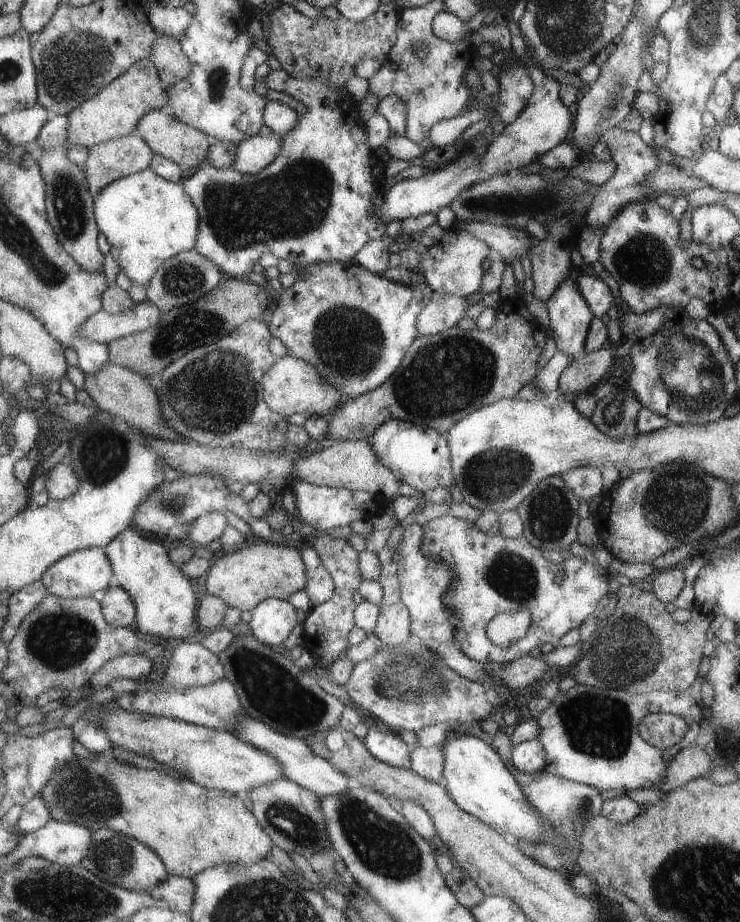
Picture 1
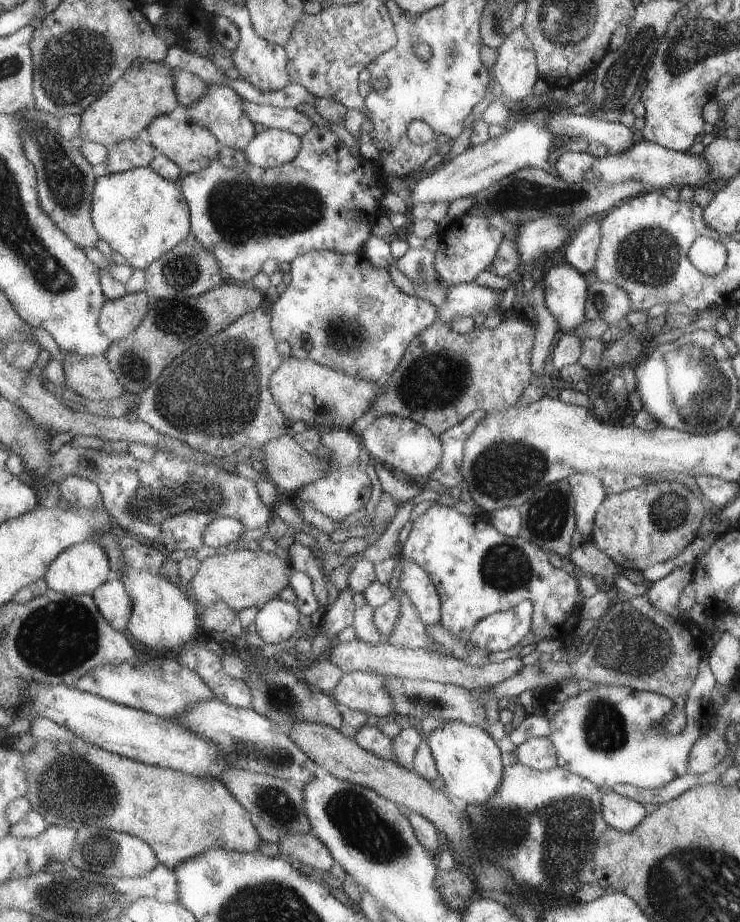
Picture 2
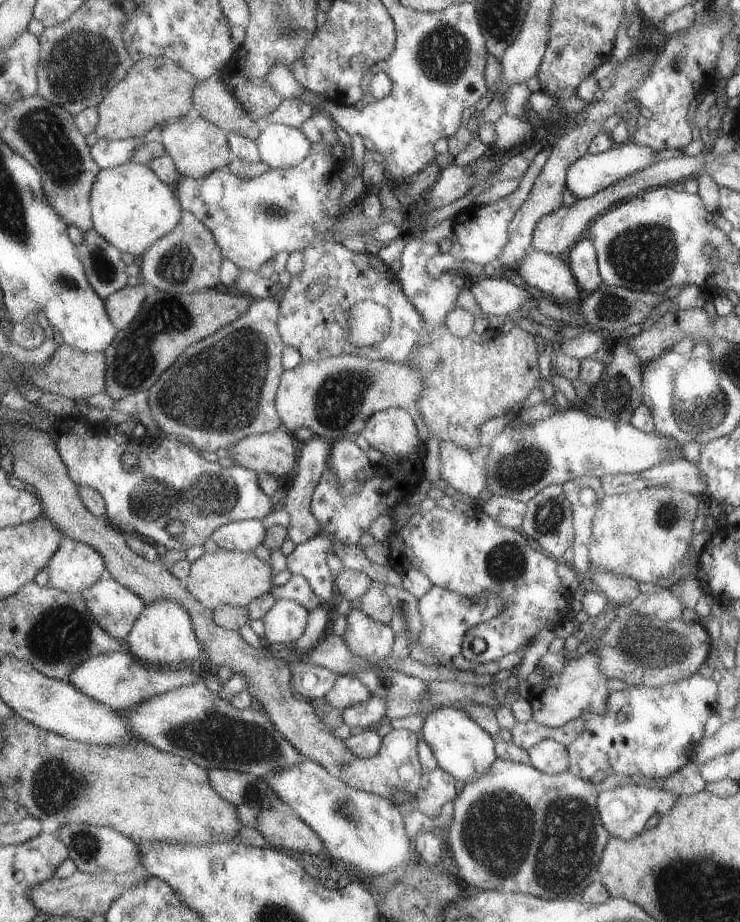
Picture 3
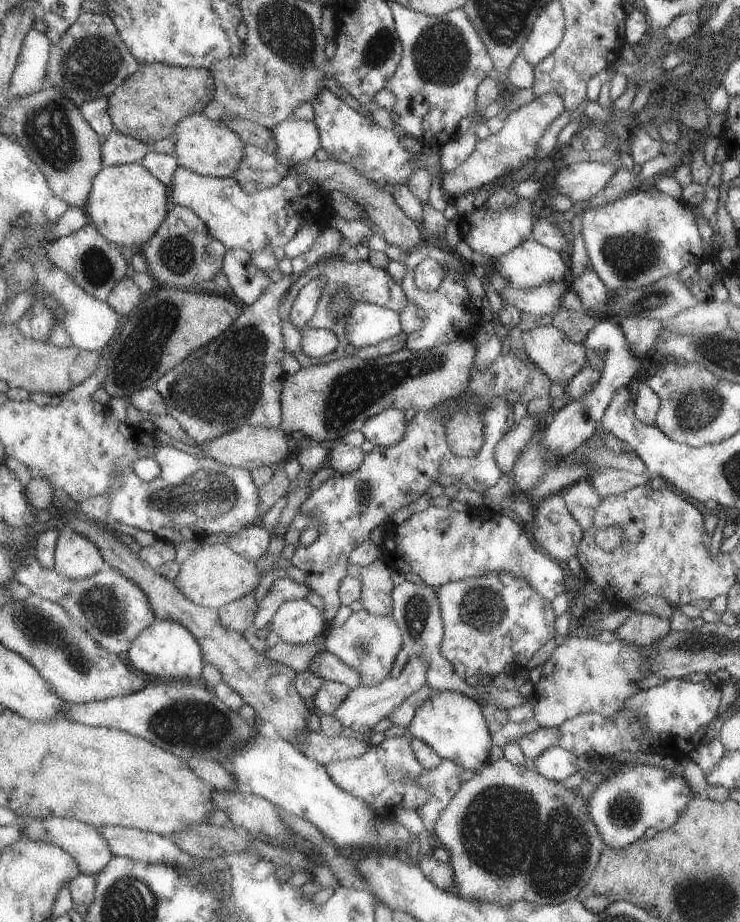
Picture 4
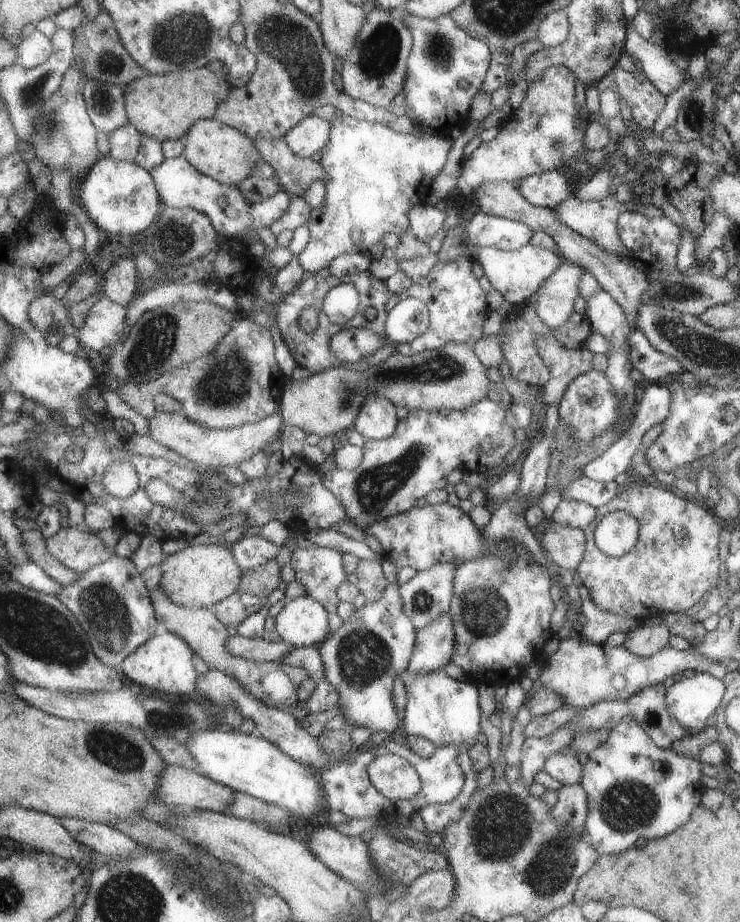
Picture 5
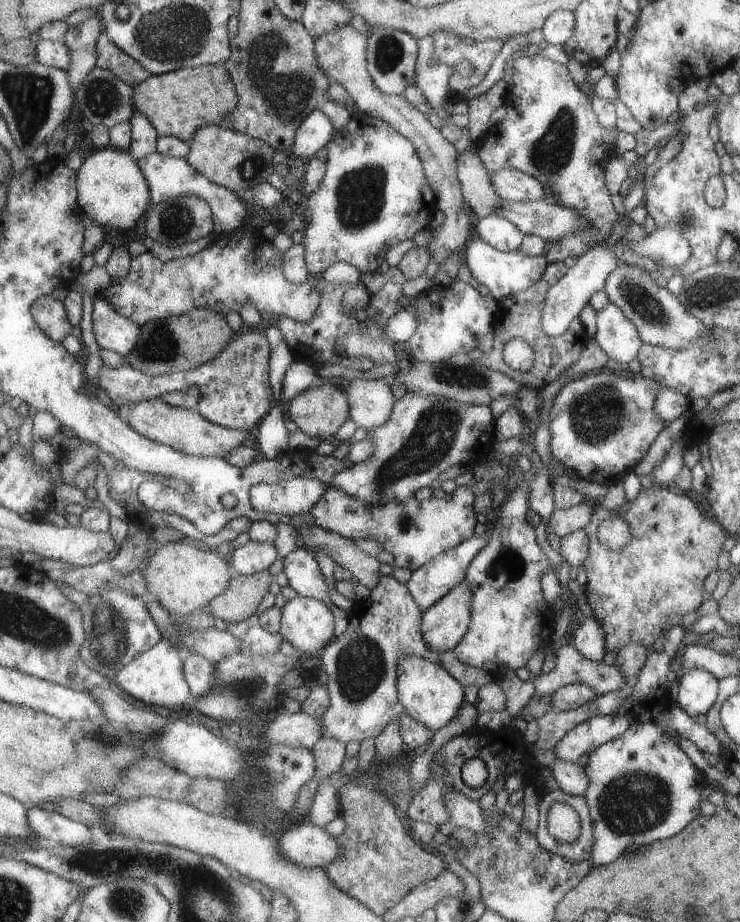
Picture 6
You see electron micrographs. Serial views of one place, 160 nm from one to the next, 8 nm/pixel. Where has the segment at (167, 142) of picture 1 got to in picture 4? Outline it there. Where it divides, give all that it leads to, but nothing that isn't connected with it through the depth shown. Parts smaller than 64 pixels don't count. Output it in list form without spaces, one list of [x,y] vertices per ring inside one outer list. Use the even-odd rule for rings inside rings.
[[[195,113],[185,117],[178,124],[173,138],[176,144],[175,156],[180,167],[187,167],[194,173],[208,177],[233,177],[246,158],[246,142],[223,120],[207,118],[206,114]]]

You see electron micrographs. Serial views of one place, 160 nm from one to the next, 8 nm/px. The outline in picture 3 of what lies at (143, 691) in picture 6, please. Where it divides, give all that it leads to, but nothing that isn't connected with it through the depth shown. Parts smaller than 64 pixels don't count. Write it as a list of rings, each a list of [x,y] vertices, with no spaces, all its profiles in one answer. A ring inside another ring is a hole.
[[[171,599],[147,604],[125,641],[135,656],[151,664],[163,664],[163,667],[175,668],[175,664],[191,664],[205,651],[201,641],[197,640],[191,615],[184,606]]]

